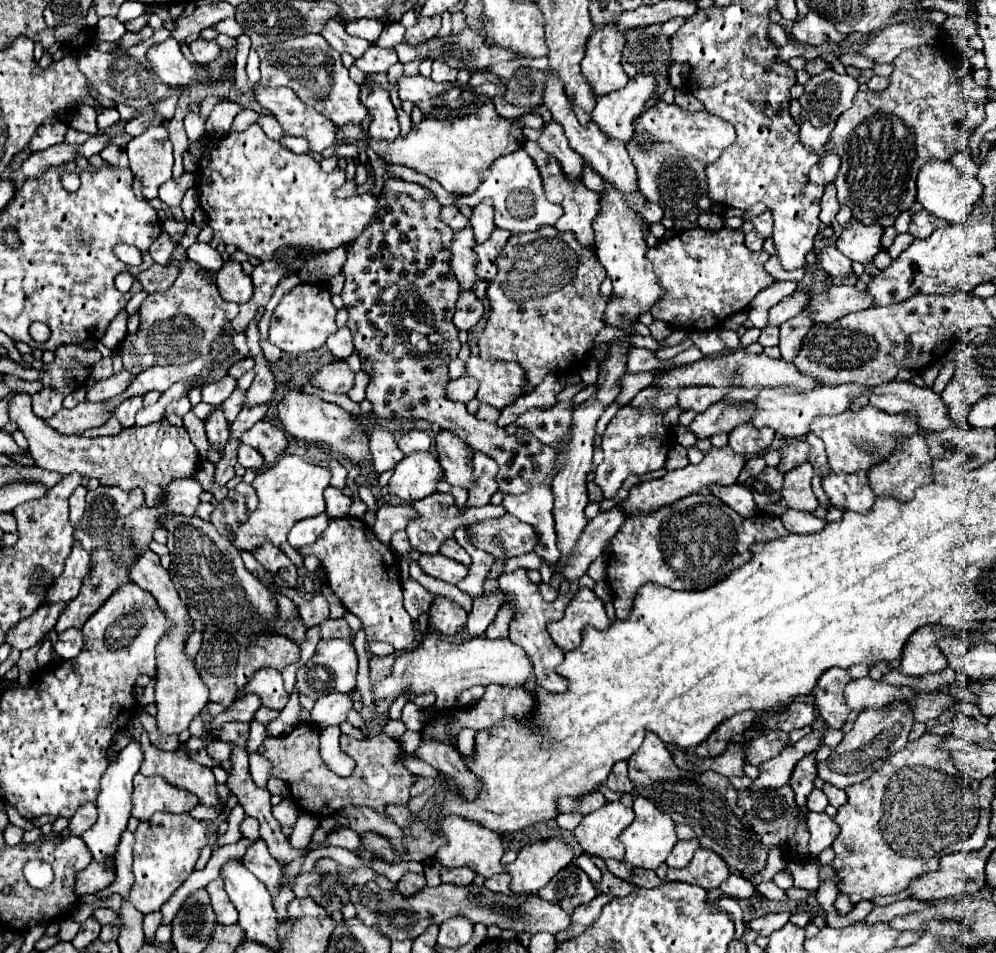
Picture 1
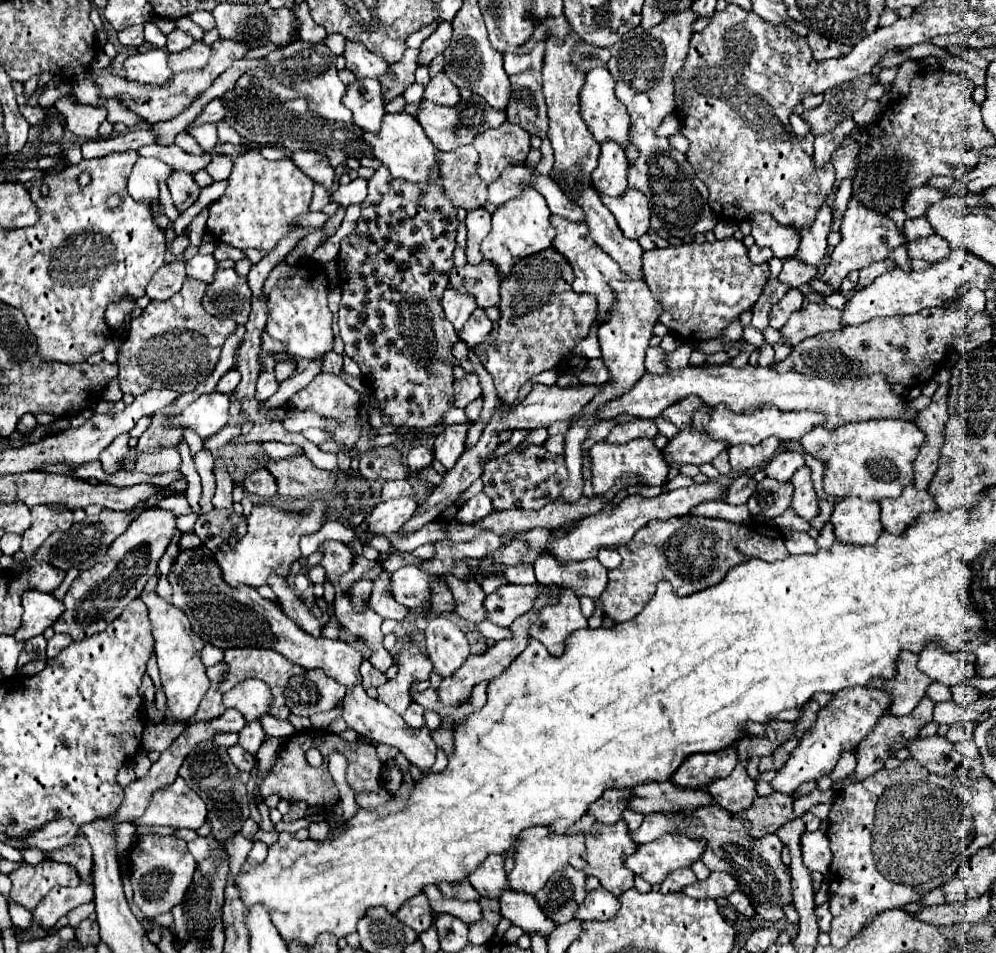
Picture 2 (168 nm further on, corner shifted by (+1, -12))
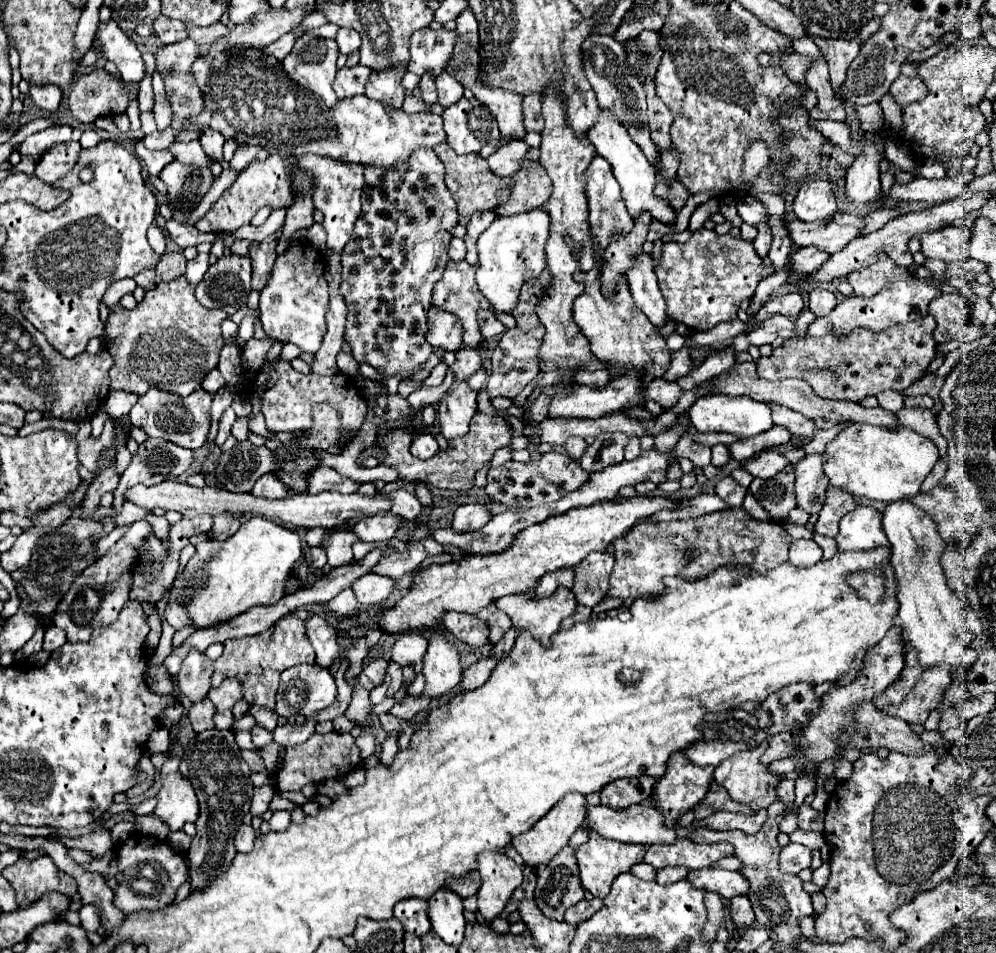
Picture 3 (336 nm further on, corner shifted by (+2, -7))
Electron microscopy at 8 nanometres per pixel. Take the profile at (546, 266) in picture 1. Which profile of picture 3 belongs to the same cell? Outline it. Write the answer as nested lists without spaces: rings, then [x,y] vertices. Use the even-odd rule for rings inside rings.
[[[548,268],[538,276],[538,280],[528,286],[524,286],[522,296],[516,304],[516,308],[510,312],[516,318],[516,326],[506,330],[498,342],[498,346],[494,348],[492,354],[492,372],[486,384],[486,392],[490,394],[490,398],[494,396],[508,396],[508,398],[516,398],[524,386],[540,372],[540,358],[538,358],[538,348],[540,348],[540,336],[542,336],[542,324],[536,316],[536,308],[538,308],[538,300],[542,298],[544,288],[550,284],[552,274],[548,272]]]

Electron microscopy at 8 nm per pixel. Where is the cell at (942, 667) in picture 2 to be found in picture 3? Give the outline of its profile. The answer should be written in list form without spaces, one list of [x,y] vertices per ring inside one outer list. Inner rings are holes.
[[[902,498],[884,508],[882,528],[892,548],[892,566],[898,578],[898,618],[902,624],[902,638],[918,650],[918,660],[924,668],[934,668],[938,664],[970,668],[978,658],[972,648],[974,634],[966,626],[964,604],[960,604],[946,586],[944,570],[940,566],[946,542],[936,532],[936,522],[928,512],[916,508],[912,498]],[[920,546],[924,546],[926,552],[918,552]]]

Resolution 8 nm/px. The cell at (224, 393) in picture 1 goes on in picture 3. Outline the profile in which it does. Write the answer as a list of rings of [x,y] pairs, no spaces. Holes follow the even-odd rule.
[[[150,388],[134,404],[130,420],[134,426],[142,428],[152,438],[164,438],[174,444],[180,444],[182,448],[198,450],[200,446],[204,446],[210,432],[210,404],[212,404],[212,394],[208,394],[202,388],[184,398],[172,392],[160,392],[158,388]]]

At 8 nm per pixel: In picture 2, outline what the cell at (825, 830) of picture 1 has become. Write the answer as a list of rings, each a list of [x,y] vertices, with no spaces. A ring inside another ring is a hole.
[[[823,831],[817,833],[805,833],[801,837],[801,853],[803,853],[803,863],[809,871],[819,871],[827,873],[831,865],[831,849],[829,849],[829,839]]]

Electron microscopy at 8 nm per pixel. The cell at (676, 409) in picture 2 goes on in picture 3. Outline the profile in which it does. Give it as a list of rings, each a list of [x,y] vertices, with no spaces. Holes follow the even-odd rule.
[[[654,378],[648,384],[648,398],[658,402],[664,410],[670,410],[672,406],[676,406],[682,394],[684,392],[676,382],[666,382],[664,378]]]

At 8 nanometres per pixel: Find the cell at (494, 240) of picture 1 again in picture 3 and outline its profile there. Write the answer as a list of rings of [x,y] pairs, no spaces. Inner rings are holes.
[[[450,262],[442,280],[436,284],[432,294],[432,304],[456,314],[464,326],[462,346],[480,346],[482,334],[478,330],[476,312],[480,308],[490,308],[488,298],[476,288],[474,268],[468,262]]]

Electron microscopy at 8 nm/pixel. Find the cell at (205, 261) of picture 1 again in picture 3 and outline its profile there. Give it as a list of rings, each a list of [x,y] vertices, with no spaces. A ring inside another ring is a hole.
[[[198,254],[194,260],[188,260],[188,266],[186,266],[186,274],[184,276],[188,278],[190,284],[198,284],[204,278],[208,266],[210,266],[208,254]]]

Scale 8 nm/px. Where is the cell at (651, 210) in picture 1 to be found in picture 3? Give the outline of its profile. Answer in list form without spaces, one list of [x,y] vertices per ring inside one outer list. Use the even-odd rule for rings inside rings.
[[[640,212],[640,216],[634,218],[632,232],[628,232],[628,236],[620,236],[612,244],[608,244],[608,248],[604,250],[606,264],[600,270],[600,282],[604,288],[604,296],[608,296],[612,292],[612,288],[616,288],[616,278],[626,274],[626,270],[630,268],[630,264],[632,264],[630,258],[634,256],[634,252],[638,252],[642,248],[642,244],[646,240],[650,220],[652,220],[652,216],[648,216],[646,212]]]

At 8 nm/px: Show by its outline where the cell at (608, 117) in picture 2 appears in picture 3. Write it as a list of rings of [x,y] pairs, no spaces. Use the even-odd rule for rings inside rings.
[[[600,110],[596,126],[592,126],[588,130],[588,140],[596,148],[596,154],[604,156],[610,162],[612,172],[614,172],[616,180],[622,186],[622,198],[626,202],[626,208],[628,208],[630,216],[636,216],[640,210],[648,210],[652,214],[652,218],[656,218],[656,220],[660,220],[664,224],[674,222],[676,216],[674,216],[674,210],[670,208],[670,204],[654,194],[656,178],[654,178],[652,164],[648,164],[644,152],[640,152],[640,148],[636,148],[636,142],[632,142],[632,138],[628,136],[628,130],[622,128],[622,124],[618,120],[612,120],[610,112]]]

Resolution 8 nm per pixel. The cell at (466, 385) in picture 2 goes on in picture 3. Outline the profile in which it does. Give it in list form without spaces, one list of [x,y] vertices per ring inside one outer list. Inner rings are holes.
[[[460,348],[456,352],[456,362],[450,366],[450,370],[454,372],[454,380],[468,380],[480,368],[482,364],[476,348]]]

